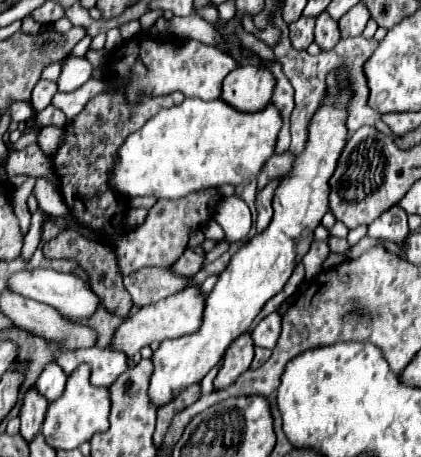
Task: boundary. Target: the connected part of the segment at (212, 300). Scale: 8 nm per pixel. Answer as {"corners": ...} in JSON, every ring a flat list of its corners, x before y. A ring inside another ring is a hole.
{"corners":[[337,67,339,97,325,93,319,109,311,117,309,135,305,149,295,157,293,169,285,179,281,179,273,197,273,219,269,227,249,239,221,271,213,291,209,293,203,309,203,323,199,331,183,335,179,339,167,339,153,353,155,373,151,377,149,395,151,401,161,407,177,395,177,389,187,389,199,383,223,357,227,347,249,331,253,319,263,309,263,305,273,299,289,281,295,265,305,257,313,243,313,231,321,223,323,215,329,211,329,179,337,167,337,159,347,143,347,103,351,99,349,71],[331,103,335,103,335,119,331,121]]}

